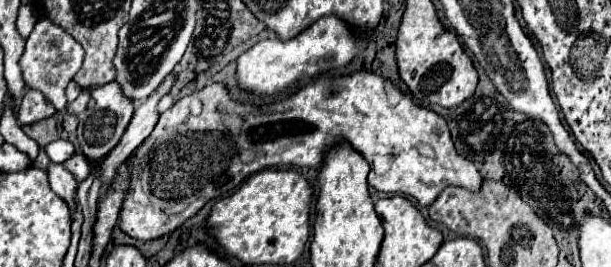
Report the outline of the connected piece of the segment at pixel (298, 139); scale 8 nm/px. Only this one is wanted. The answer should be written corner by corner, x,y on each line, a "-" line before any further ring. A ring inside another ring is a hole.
358,71
332,83
308,83
288,99
262,107
236,103
230,99
224,83
210,83
204,89
182,97
164,111
150,137
146,137
136,153
128,157
126,167
130,171
130,185
120,211
120,229
142,241
162,237
190,219
206,201
226,195
256,171
284,165
320,167
320,155
326,151
324,147
328,147
336,137
348,139
352,147
370,161
368,183
376,191
412,195
420,205
428,207
446,187
462,187
474,193
480,193
482,189
484,179
480,177
480,171
472,161
456,153
446,121
438,113
414,105
408,95
404,95
398,105
390,107
386,99
386,81
374,73

